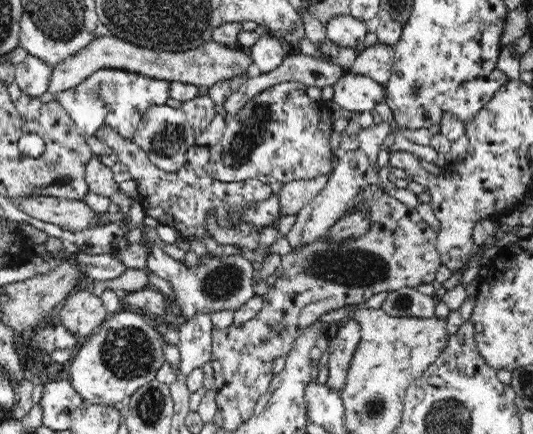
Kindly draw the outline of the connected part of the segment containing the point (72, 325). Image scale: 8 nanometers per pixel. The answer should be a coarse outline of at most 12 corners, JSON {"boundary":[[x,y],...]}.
{"boundary":[[91,288],[65,298],[62,326],[83,340],[109,317]]}

